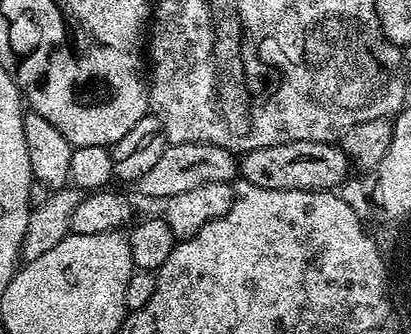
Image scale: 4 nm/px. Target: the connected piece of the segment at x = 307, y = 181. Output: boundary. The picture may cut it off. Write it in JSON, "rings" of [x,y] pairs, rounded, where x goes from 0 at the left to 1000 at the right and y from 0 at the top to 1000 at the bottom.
{"rings":[[[708,425],[679,437],[650,437],[594,458],[582,479],[582,527],[611,563],[669,569],[757,569],[798,575],[827,566],[827,551],[854,518],[849,476],[837,449],[810,425]]]}

